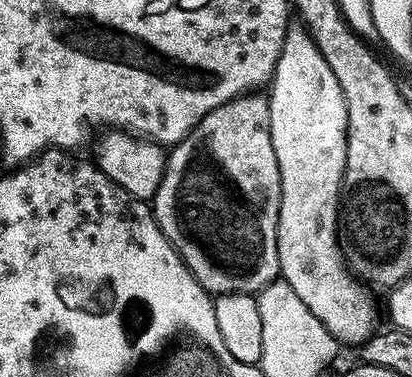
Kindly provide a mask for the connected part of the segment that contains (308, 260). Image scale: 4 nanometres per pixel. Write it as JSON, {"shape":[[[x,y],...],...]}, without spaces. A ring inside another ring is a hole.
{"shape":[[[301,21],[291,22],[286,28],[282,52],[274,66],[274,77],[268,84],[268,98],[272,149],[276,149],[282,182],[282,200],[278,214],[278,266],[281,278],[292,285],[292,289],[296,289],[296,297],[300,297],[300,301],[308,305],[308,309],[327,327],[328,333],[335,336],[339,344],[369,343],[380,327],[375,292],[355,278],[346,266],[340,243],[338,247],[348,109],[344,93],[340,89],[340,81],[336,81],[336,73],[332,73],[328,61],[324,59],[316,41],[312,41]]]}

